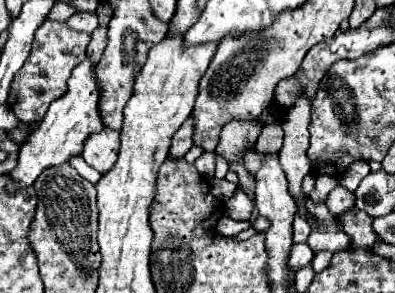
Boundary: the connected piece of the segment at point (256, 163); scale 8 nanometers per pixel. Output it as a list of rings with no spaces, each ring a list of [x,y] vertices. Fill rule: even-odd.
[[[249,146],[249,148],[245,150],[243,166],[247,168],[247,172],[249,172],[251,176],[255,176],[255,174],[257,174],[257,168],[261,168],[261,160],[265,160],[265,156],[267,156],[267,154],[257,152],[257,150],[255,150],[255,146]]]

